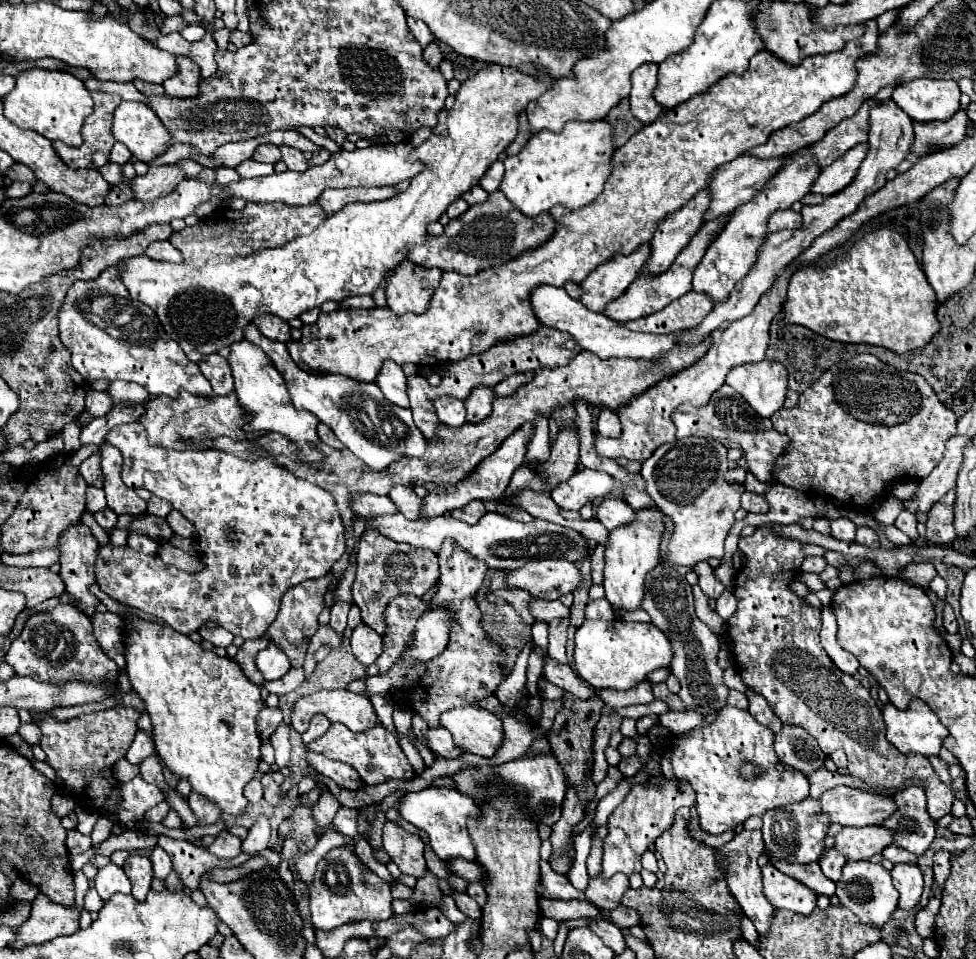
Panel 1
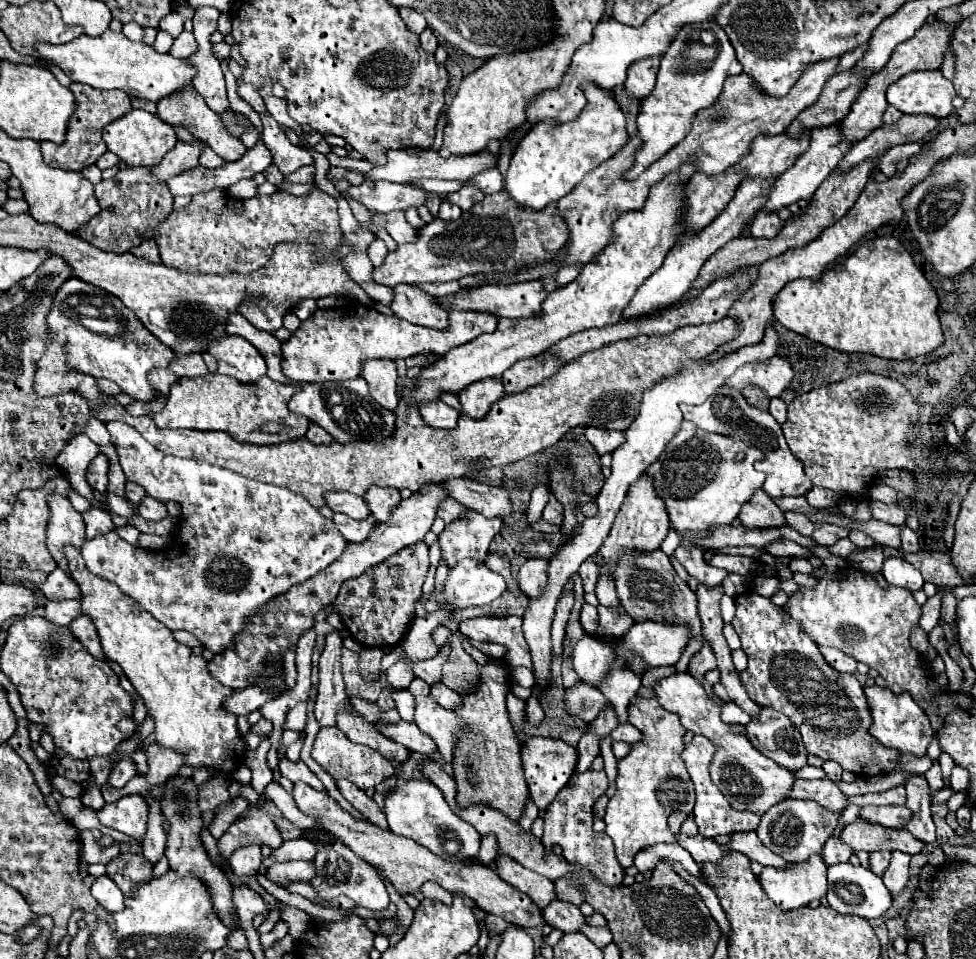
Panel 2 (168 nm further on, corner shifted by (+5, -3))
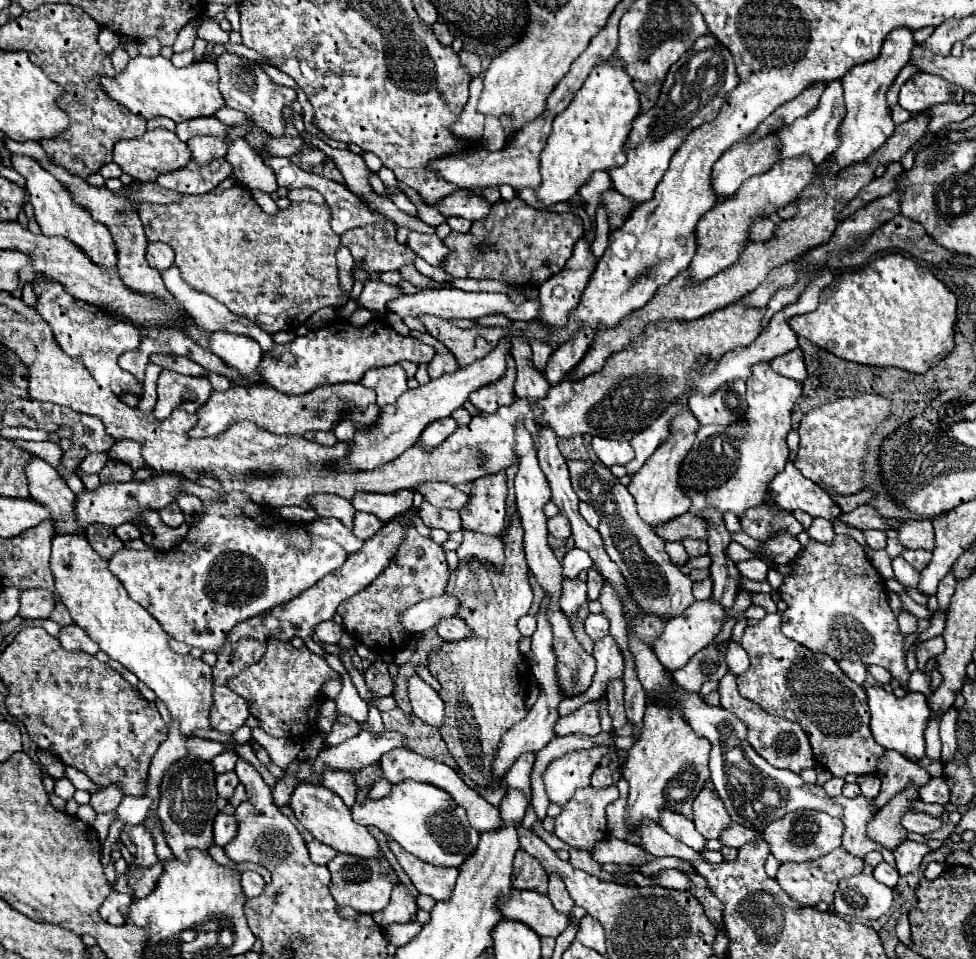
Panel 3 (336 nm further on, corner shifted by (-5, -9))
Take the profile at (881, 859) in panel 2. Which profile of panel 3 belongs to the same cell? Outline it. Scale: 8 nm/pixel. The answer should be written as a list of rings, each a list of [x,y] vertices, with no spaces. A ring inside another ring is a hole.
[[[879,863],[877,867],[875,867],[875,871],[873,871],[873,875],[875,875],[875,879],[877,881],[881,881],[883,885],[887,885],[887,887],[895,887],[897,885],[897,879],[899,879],[899,873],[897,873],[897,869],[895,867],[891,867],[889,863]]]

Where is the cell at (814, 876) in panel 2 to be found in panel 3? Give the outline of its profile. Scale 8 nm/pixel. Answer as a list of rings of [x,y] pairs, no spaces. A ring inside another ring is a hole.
[[[841,847],[815,859],[815,861],[805,861],[805,863],[781,863],[779,871],[777,871],[777,881],[781,885],[781,889],[791,897],[795,899],[799,905],[807,907],[815,907],[819,901],[825,901],[827,905],[833,903],[833,895],[837,891],[837,885],[841,879],[847,879],[851,875],[857,875],[861,873],[863,869],[863,859],[843,851]]]

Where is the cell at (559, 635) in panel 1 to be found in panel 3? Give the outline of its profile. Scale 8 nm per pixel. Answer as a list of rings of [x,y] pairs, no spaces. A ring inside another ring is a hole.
[[[575,577],[575,579],[565,579],[563,581],[563,595],[561,595],[561,607],[567,617],[571,617],[581,605],[587,605],[587,587],[585,583]]]

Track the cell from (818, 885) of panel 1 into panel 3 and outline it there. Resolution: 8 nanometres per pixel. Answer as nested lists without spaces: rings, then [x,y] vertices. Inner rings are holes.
[[[731,821],[729,827],[721,833],[719,841],[721,841],[723,845],[727,845],[727,847],[739,849],[743,843],[751,843],[751,841],[755,841],[759,835],[761,835],[759,831],[751,831],[751,829],[747,829],[747,827],[743,827],[743,825]]]

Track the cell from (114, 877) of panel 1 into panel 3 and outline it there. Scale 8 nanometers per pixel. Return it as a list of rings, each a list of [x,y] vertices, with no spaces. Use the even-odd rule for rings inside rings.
[[[111,893],[105,903],[99,907],[99,915],[103,917],[103,921],[107,921],[109,925],[125,925],[127,917],[125,917],[125,909],[131,905],[131,897],[123,895],[123,893]]]

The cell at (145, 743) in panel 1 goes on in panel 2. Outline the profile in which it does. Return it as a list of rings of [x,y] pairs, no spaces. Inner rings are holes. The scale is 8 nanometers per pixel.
[[[123,757],[115,763],[111,775],[109,775],[109,783],[113,787],[123,787],[131,777],[137,775],[137,767],[135,767],[135,761],[131,757]]]

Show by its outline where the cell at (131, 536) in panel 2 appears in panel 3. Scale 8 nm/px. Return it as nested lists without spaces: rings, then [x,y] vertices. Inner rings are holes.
[[[133,523],[119,525],[119,527],[115,529],[115,535],[117,535],[121,541],[129,541],[129,539],[139,539],[139,537],[141,537],[139,529],[137,529]]]

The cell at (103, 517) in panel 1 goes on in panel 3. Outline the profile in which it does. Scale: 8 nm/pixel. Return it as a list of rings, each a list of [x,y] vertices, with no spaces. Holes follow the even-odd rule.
[[[91,525],[87,527],[87,539],[91,547],[105,559],[109,559],[113,553],[117,553],[123,547],[123,541],[113,533],[113,527]]]

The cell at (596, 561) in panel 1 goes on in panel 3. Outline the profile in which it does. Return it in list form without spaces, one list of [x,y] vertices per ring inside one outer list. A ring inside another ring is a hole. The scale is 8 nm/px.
[[[589,569],[589,577],[587,577],[587,597],[589,597],[589,601],[599,597],[601,587],[603,587],[603,577],[599,575],[599,571]]]

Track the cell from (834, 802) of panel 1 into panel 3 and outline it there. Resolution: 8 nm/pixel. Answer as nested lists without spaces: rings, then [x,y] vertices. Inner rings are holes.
[[[909,811],[905,813],[905,817],[901,819],[901,825],[911,831],[911,833],[919,833],[919,835],[929,835],[933,831],[941,829],[941,817],[933,817],[927,813],[917,813],[917,811]]]

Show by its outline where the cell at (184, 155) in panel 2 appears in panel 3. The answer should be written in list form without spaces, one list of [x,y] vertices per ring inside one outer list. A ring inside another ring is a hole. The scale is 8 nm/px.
[[[247,117],[247,123],[243,127],[229,127],[225,137],[193,137],[187,141],[193,161],[197,163],[209,163],[213,157],[223,157],[231,143],[239,137],[245,137],[249,131],[249,125],[253,123],[251,117]]]

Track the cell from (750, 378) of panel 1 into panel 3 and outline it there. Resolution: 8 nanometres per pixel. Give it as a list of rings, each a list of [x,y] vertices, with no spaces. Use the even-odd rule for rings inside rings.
[[[799,347],[789,351],[789,353],[775,357],[771,361],[771,367],[773,367],[775,373],[789,377],[789,379],[805,381],[805,377],[807,377],[807,369],[805,369],[805,363],[803,363],[803,351]]]

